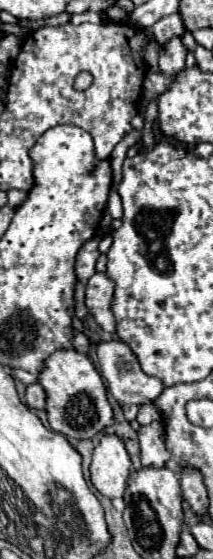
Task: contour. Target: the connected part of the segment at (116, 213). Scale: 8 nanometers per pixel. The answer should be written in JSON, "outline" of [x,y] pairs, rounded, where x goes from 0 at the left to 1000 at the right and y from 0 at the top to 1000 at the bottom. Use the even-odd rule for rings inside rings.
{"outline":[[[526,329],[526,340],[516,340],[516,354],[507,354],[507,372],[526,390],[573,390],[573,354],[554,347],[554,329]]]}

